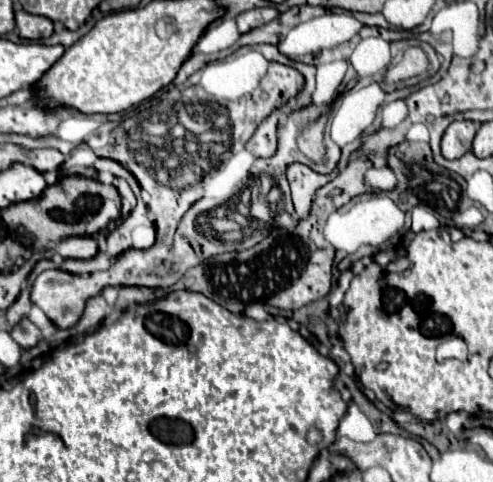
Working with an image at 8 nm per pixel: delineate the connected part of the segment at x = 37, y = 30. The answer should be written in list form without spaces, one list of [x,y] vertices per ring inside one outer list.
[[[16,9],[16,31],[22,39],[46,39],[52,35],[54,25],[48,17],[26,13],[24,9]]]

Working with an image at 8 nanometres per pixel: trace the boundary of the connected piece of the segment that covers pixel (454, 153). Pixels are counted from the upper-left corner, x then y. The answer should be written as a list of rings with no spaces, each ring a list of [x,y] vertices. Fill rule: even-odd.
[[[464,119],[452,121],[442,135],[442,143],[440,143],[442,155],[446,159],[462,157],[464,153],[470,151],[474,135],[476,135],[476,125],[472,121],[464,121]]]

